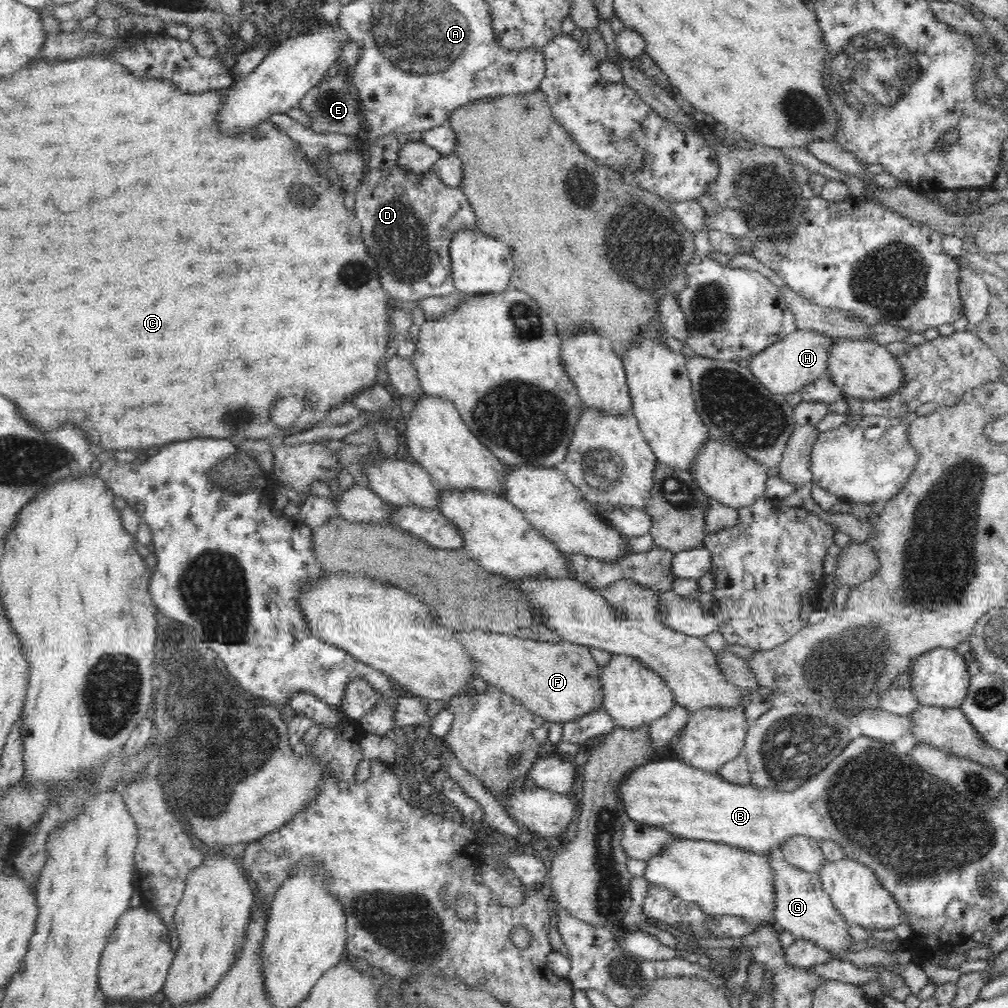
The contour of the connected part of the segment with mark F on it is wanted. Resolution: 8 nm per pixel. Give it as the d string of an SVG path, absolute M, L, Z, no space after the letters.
M458 630L456 636L460 636L475 658L483 686L494 686L520 699L527 710L546 724L566 724L584 719L604 707L601 667L587 646L570 642L535 642L480 630L472 633Z

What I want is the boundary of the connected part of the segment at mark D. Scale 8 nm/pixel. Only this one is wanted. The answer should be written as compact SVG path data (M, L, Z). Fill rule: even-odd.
M398 168L372 170L356 192L355 210L364 226L364 242L382 270L382 284L389 297L406 302L424 300L432 296L449 296L457 292L452 278L450 245L461 231L476 231L478 215L466 192L451 188L436 172L411 173Z

